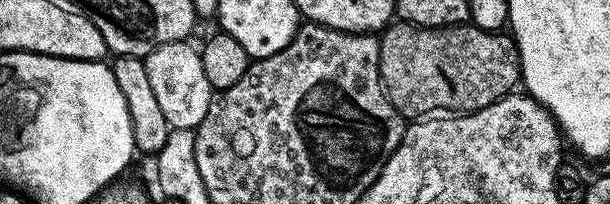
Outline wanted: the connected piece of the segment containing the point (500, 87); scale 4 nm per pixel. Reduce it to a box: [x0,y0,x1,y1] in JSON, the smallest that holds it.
[379,21,521,117]

